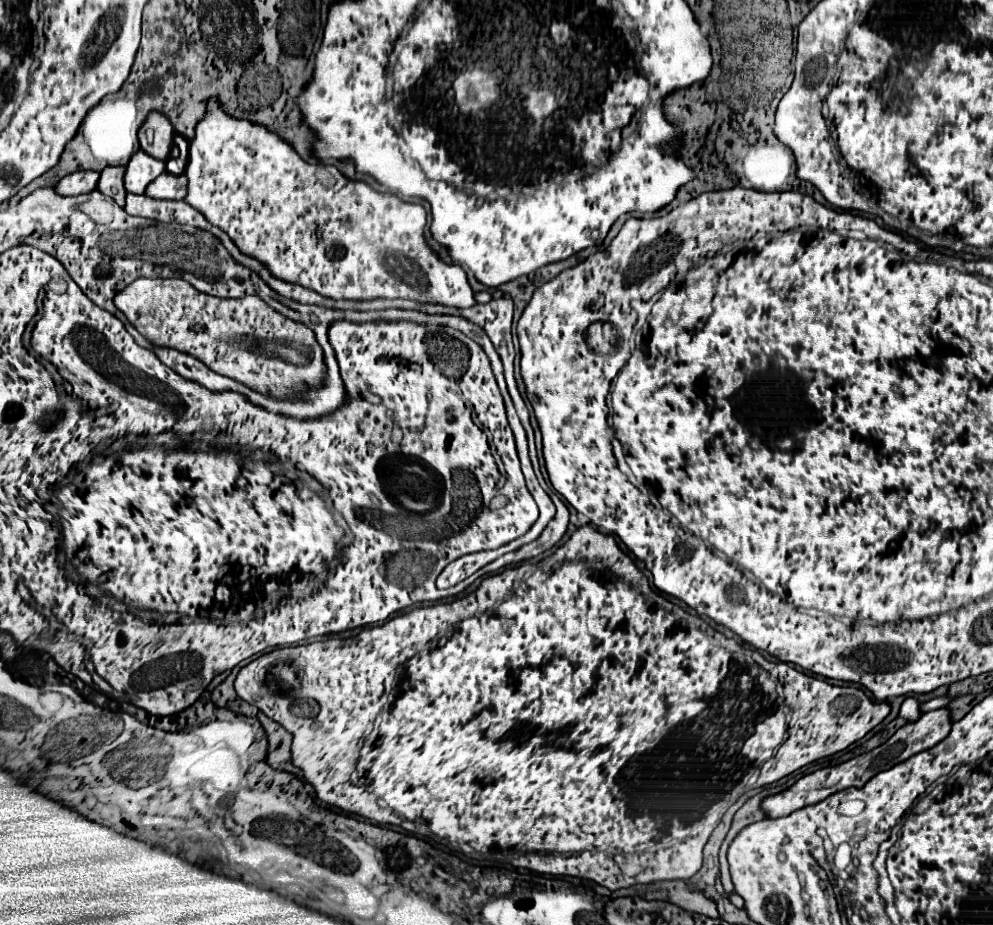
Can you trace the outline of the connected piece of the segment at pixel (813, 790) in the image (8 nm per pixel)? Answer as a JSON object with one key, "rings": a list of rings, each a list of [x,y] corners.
{"rings":[[[938,708],[938,710],[932,710],[932,712],[924,712],[916,722],[908,722],[906,726],[898,728],[894,732],[894,736],[888,738],[882,746],[878,746],[878,748],[874,748],[870,752],[864,752],[860,756],[854,756],[852,760],[848,760],[844,764],[820,768],[820,770],[816,770],[812,774],[802,776],[788,790],[778,792],[778,794],[772,794],[772,796],[766,796],[762,800],[762,804],[760,804],[760,808],[764,810],[766,818],[780,818],[780,816],[788,816],[794,810],[800,810],[800,808],[804,808],[808,804],[816,804],[816,802],[824,800],[826,796],[830,796],[832,792],[846,790],[850,786],[856,786],[858,788],[858,786],[866,784],[876,772],[888,770],[892,766],[908,760],[910,756],[914,756],[918,752],[924,752],[924,750],[936,746],[940,740],[944,740],[950,734],[950,726],[952,726],[952,720],[950,720],[950,710],[948,708]]]}

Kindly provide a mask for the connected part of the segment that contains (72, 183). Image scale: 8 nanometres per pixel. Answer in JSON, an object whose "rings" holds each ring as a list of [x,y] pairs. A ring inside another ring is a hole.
{"rings":[[[74,172],[64,176],[58,184],[56,184],[56,192],[60,196],[78,196],[78,194],[88,194],[96,188],[98,182],[98,172]]]}

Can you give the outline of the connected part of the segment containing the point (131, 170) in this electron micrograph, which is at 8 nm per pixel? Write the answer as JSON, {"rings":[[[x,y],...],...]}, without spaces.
{"rings":[[[138,150],[126,166],[126,174],[124,174],[126,190],[132,194],[144,194],[144,188],[164,170],[166,170],[164,162],[154,160],[144,150]]]}

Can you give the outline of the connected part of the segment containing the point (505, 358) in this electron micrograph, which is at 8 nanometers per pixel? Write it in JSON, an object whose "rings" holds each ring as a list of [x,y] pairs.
{"rings":[[[510,298],[490,300],[488,304],[476,304],[476,306],[472,306],[472,308],[458,310],[458,316],[466,318],[466,320],[472,320],[474,324],[478,324],[478,326],[488,334],[488,338],[492,340],[496,352],[500,354],[502,364],[504,364],[504,378],[506,378],[506,384],[508,384],[508,392],[510,392],[510,396],[512,396],[514,408],[516,408],[516,412],[518,412],[518,418],[520,418],[520,422],[522,422],[524,430],[526,430],[528,444],[530,444],[530,454],[532,454],[532,458],[534,458],[534,432],[532,432],[532,426],[530,426],[530,420],[528,420],[530,414],[528,414],[528,408],[526,408],[526,404],[524,404],[524,400],[522,400],[518,388],[516,388],[516,382],[514,382],[514,346],[512,346],[512,334],[510,334],[510,332],[512,332],[512,330],[510,330],[510,328],[512,328],[512,314],[514,314],[514,304],[512,304]]]}

